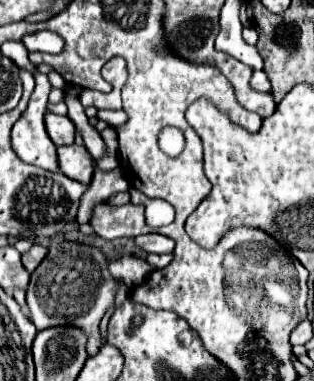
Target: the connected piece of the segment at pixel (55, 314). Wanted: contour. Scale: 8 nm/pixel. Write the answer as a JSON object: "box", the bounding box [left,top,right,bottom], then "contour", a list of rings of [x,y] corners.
{"box":[27,243,117,355],"contour":[[[53,243],[49,255],[31,273],[31,283],[27,287],[27,305],[31,311],[31,321],[35,327],[47,329],[57,325],[75,325],[87,333],[87,353],[95,355],[101,345],[99,323],[113,303],[117,289],[117,279],[111,277],[107,269],[107,259],[99,249],[81,243]]]}

